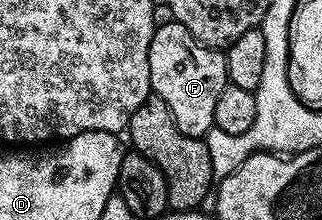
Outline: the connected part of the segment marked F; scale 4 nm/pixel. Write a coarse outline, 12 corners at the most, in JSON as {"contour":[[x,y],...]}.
{"contour":[[167,19],[151,36],[152,94],[206,138],[227,59]]}

